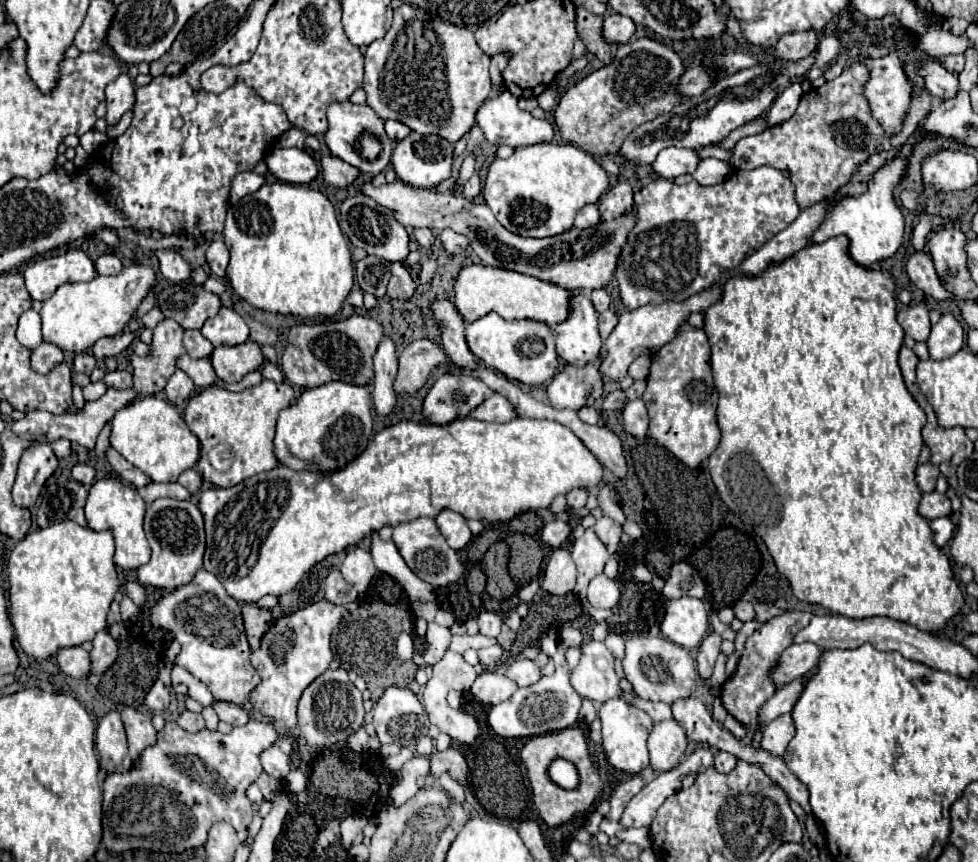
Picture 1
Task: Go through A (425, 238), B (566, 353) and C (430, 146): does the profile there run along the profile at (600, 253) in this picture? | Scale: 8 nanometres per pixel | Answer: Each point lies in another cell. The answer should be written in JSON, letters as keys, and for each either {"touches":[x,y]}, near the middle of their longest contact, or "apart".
{"A":{"touches":[425,227]},"B":{"touches":[580,291]},"C":{"touches":[413,185]}}

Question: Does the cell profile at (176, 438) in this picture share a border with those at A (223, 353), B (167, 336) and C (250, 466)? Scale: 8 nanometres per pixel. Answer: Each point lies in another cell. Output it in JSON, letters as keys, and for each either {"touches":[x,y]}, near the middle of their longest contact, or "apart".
{"A":"apart","B":{"touches":[150,394]},"C":{"touches":[193,435]}}

